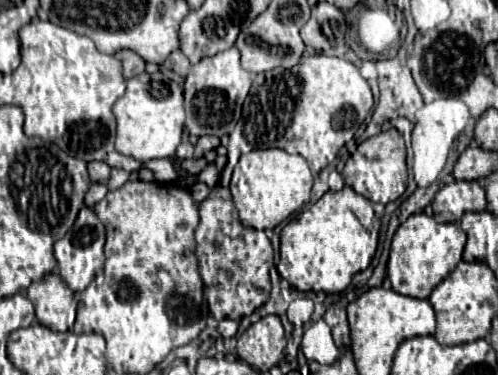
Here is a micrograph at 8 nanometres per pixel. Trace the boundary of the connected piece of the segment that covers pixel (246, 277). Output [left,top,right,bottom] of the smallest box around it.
[195,186,273,320]

